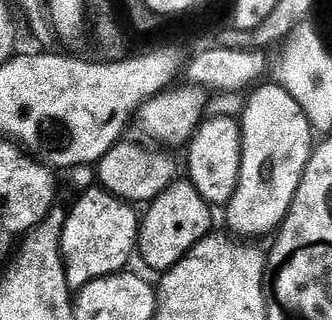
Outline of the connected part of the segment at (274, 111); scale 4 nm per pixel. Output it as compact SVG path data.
M277 82L264 85L251 98L246 113L240 116L240 123L242 169L238 189L224 208L226 220L231 230L242 236L269 237L289 214L306 164L310 160L311 124L301 106Z

